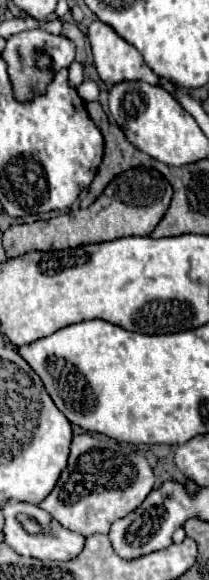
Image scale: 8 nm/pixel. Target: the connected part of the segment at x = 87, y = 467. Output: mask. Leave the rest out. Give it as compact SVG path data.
M79 434L79 436L73 436L69 464L61 472L59 482L55 484L51 494L43 502L39 502L37 506L47 510L57 522L61 522L65 528L69 528L77 534L83 534L83 536L91 536L95 532L107 534L115 520L125 518L129 512L133 512L147 498L147 494L153 490L153 484L155 484L153 468L149 466L145 456L137 454L129 444L119 444L117 440L113 440L109 436Z

